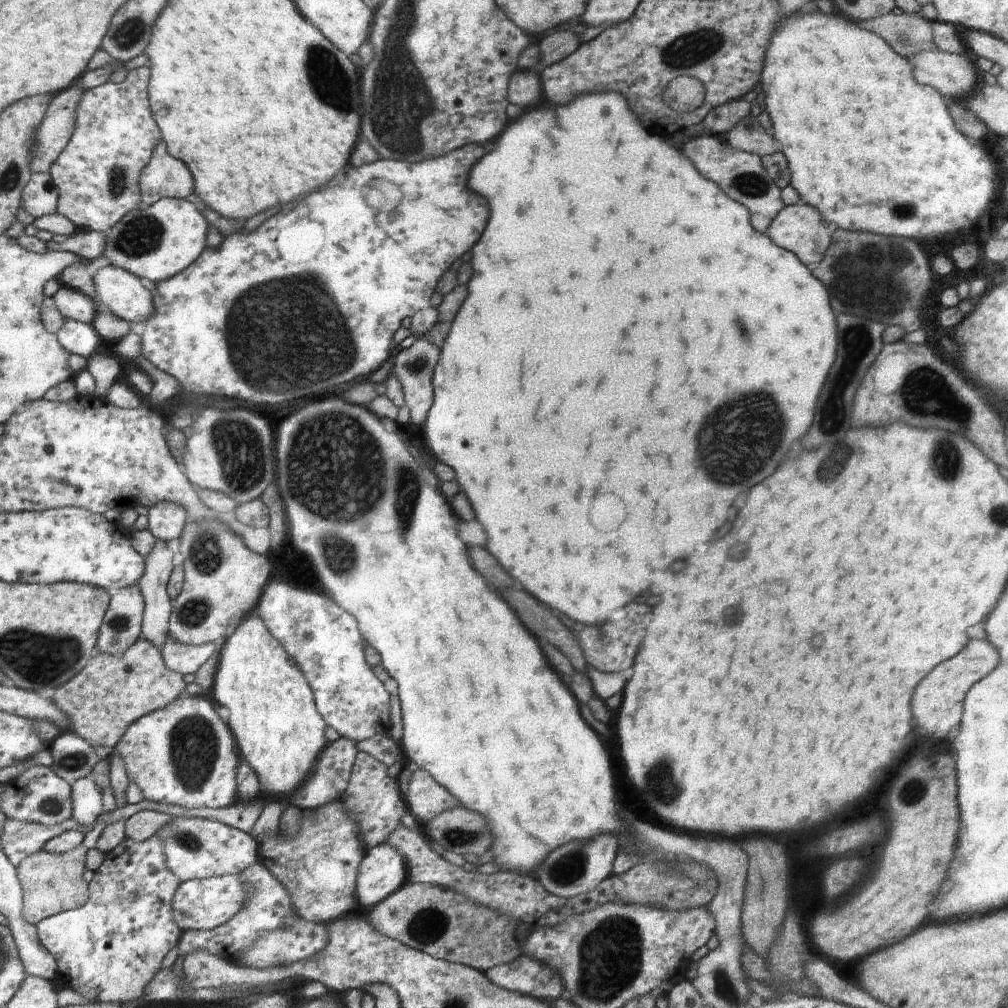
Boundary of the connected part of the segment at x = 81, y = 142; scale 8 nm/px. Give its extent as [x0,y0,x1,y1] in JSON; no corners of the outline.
[48,66,161,232]

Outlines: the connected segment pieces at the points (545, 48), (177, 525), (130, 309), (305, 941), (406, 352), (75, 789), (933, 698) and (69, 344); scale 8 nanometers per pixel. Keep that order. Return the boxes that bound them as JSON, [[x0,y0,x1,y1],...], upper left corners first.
[[531,29,582,74],[148,501,187,540],[93,263,153,322],[243,918,327,968],[392,338,441,425],[71,775,104,832],[912,639,999,740],[57,319,101,358]]

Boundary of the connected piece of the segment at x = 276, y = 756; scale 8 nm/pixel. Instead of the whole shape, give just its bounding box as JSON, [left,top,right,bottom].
[210,612,328,799]

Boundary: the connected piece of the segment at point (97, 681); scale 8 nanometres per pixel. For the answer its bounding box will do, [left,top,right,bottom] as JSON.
[50,638,187,748]

